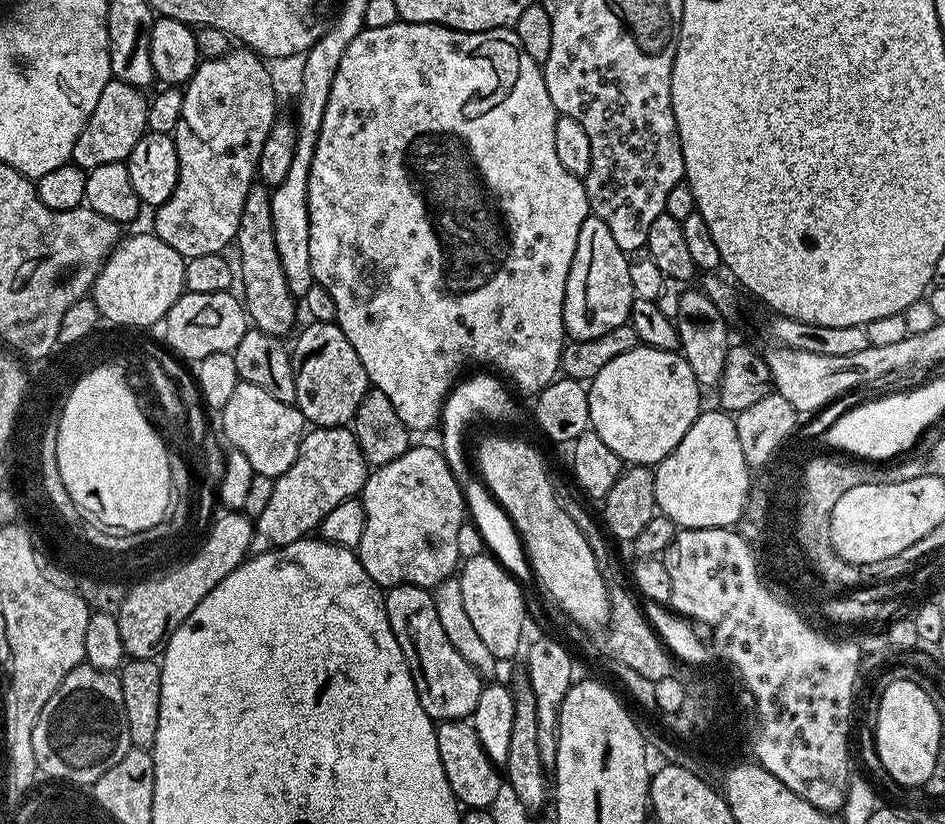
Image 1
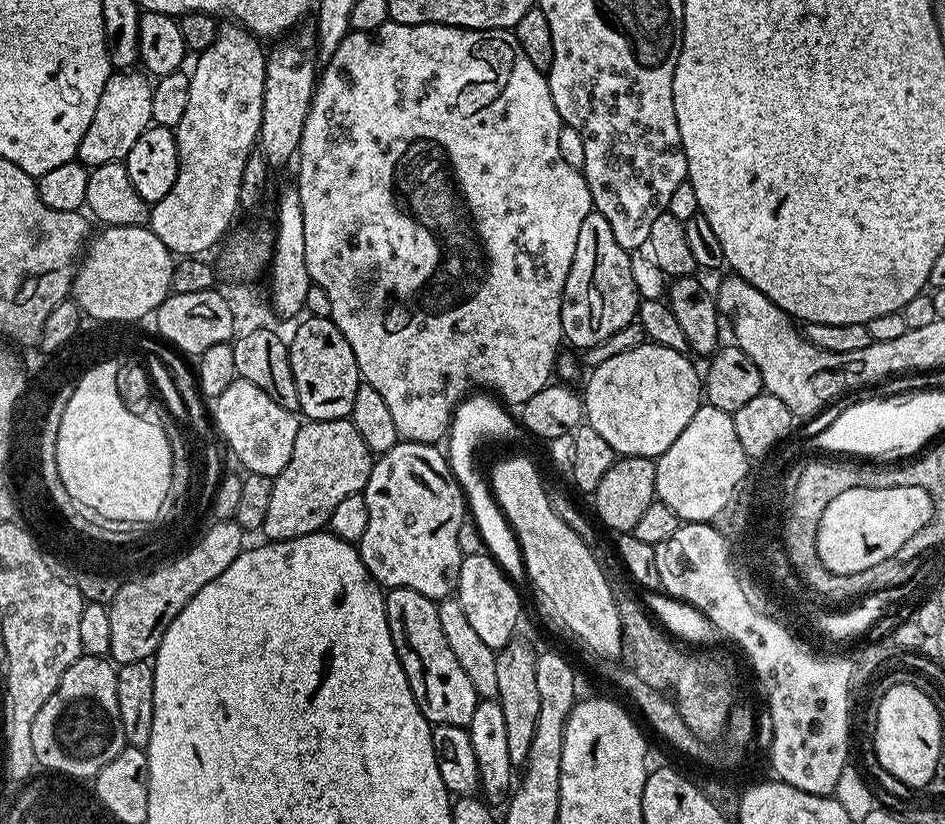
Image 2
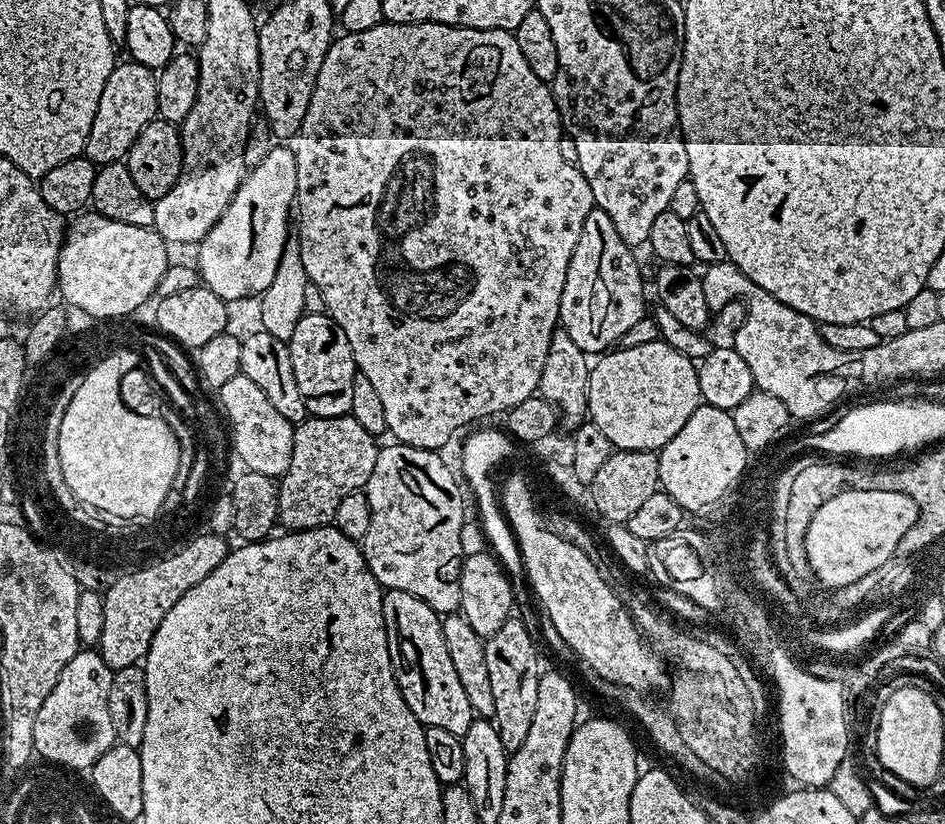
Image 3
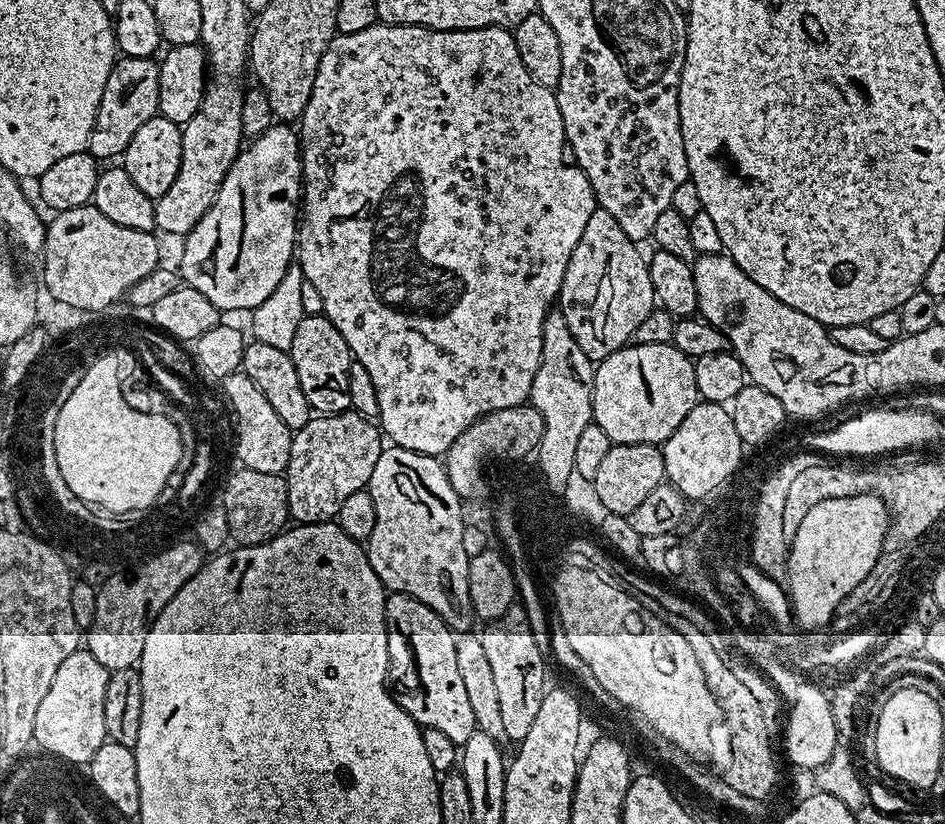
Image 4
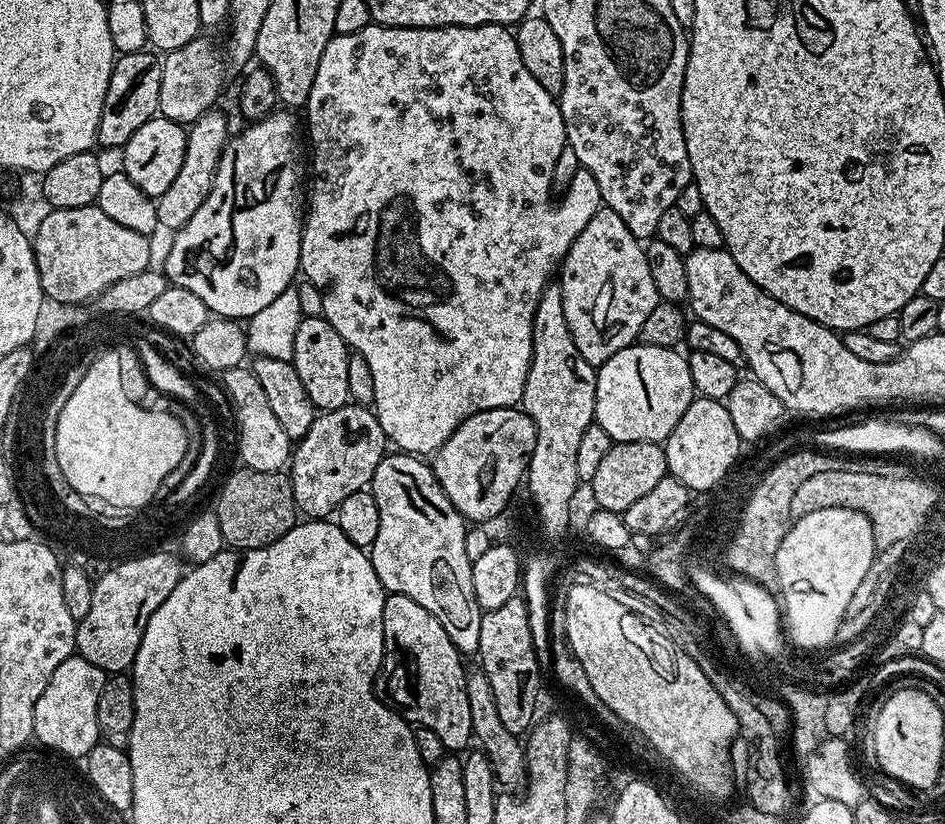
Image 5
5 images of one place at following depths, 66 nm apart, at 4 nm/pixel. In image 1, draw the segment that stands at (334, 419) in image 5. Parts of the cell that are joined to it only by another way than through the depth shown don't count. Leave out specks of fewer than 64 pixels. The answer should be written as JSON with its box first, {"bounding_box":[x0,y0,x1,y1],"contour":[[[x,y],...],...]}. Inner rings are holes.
{"bounding_box":[252,427,370,552],"contour":[[[313,427],[305,431],[298,446],[298,458],[294,458],[290,470],[273,479],[274,494],[270,494],[266,510],[255,517],[252,552],[269,552],[311,537],[319,529],[322,518],[326,518],[338,502],[346,502],[363,493],[369,471],[370,466],[364,461],[351,427]]]}

